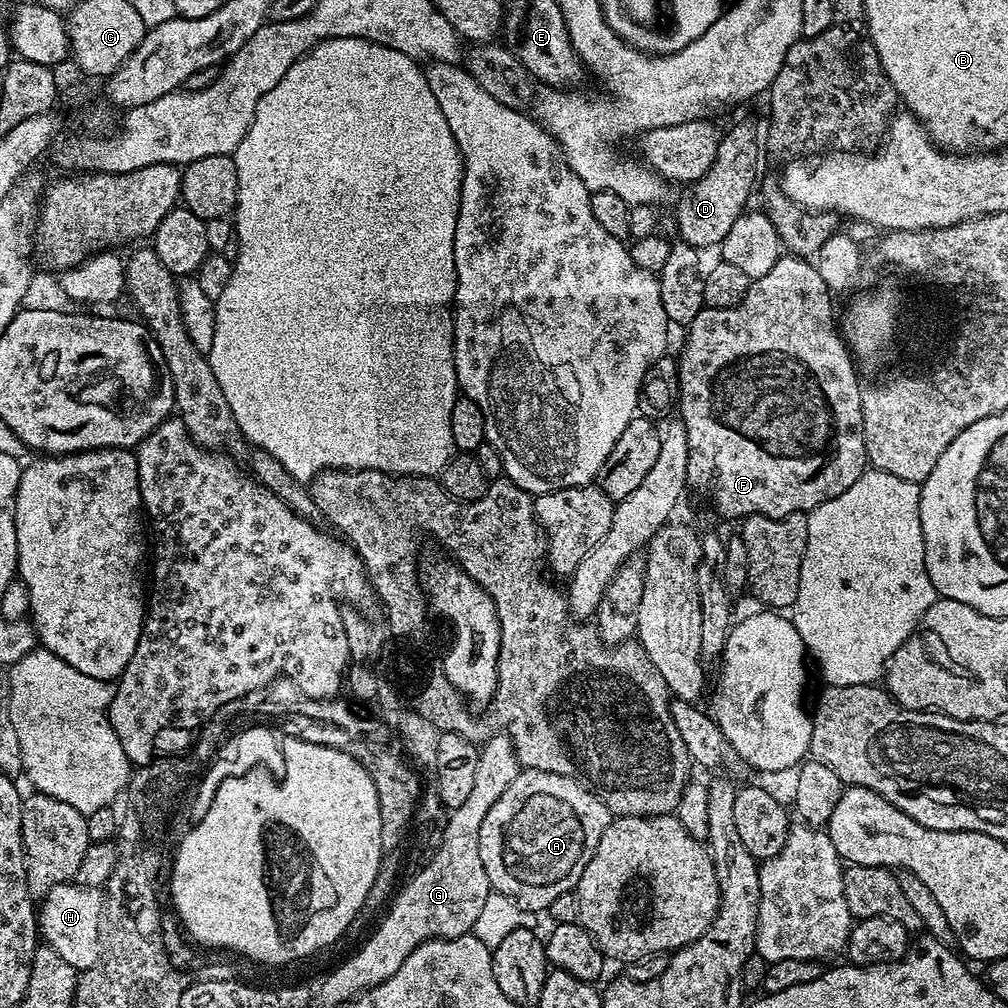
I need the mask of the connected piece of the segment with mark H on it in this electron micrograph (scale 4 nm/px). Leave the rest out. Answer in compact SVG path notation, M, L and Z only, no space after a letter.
M69 882L54 886L42 898L38 908L38 932L47 947L58 950L70 966L78 970L97 967L100 956L100 919L106 909L106 896L100 888L87 888L85 884Z

